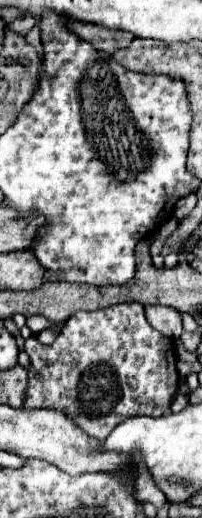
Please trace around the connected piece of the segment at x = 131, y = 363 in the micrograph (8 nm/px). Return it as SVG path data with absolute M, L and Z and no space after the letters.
M122 303L120 307L108 307L104 311L80 311L66 321L52 345L42 345L36 337L26 339L24 345L32 365L28 369L26 409L60 409L76 421L88 435L106 439L116 425L134 415L160 417L170 409L170 403L178 391L180 375L176 371L176 347L174 341L148 325L144 307L140 303Z

